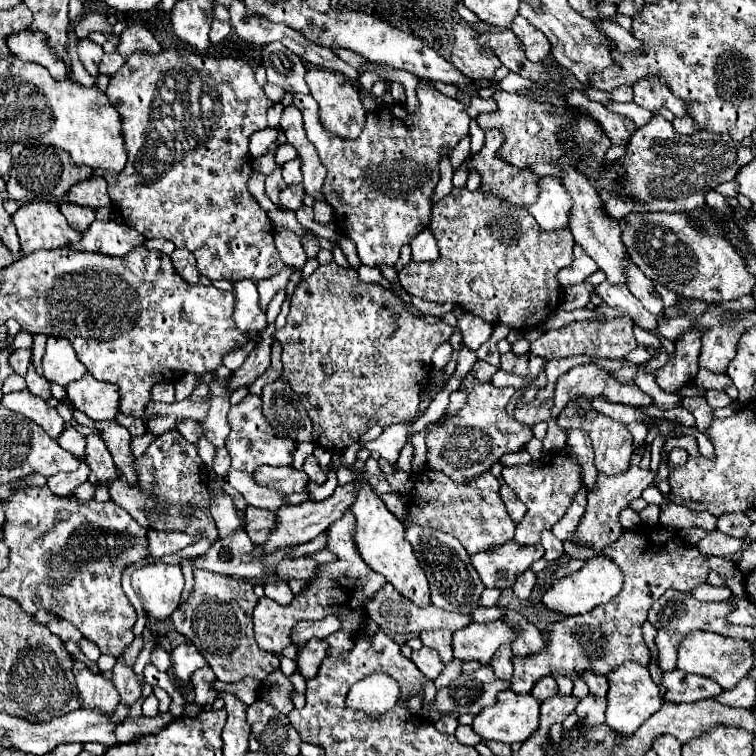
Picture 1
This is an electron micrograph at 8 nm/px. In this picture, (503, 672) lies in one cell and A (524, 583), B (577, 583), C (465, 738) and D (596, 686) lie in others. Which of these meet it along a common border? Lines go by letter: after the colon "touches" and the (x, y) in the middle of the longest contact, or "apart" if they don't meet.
A: apart
B: apart
C: apart
D: apart

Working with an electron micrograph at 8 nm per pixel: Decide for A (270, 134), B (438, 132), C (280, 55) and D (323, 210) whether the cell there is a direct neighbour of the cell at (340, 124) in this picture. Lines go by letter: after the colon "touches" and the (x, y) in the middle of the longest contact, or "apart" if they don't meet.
A: apart
B: touches (331, 131)
C: touches (306, 80)
D: apart

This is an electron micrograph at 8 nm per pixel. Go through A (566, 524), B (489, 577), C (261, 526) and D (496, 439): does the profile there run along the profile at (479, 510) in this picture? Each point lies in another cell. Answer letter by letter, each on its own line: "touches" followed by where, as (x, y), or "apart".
A: apart
B: touches (491, 547)
C: apart
D: touches (456, 479)

